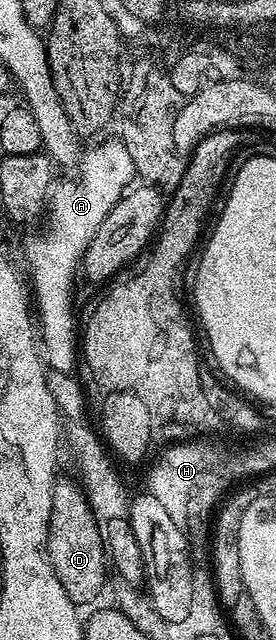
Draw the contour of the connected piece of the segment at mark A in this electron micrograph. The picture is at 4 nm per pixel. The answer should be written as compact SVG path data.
M120 139L105 141L94 149L86 148L80 154L76 173L77 181L54 184L47 201L49 222L45 230L25 241L31 301L35 306L35 317L43 338L43 353L48 368L58 369L61 373L69 373L72 369L74 372L79 361L79 341L76 336L73 338L73 276L78 276L81 257L87 251L95 231L99 231L99 223L107 219L113 204L124 197L130 188L129 180L135 177L131 155L127 155L127 147Z

